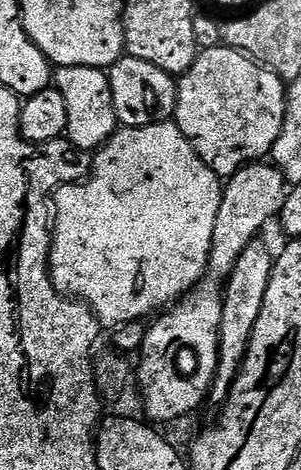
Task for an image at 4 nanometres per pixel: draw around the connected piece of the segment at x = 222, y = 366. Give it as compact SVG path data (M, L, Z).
M258 237L246 244L246 252L238 256L238 264L234 264L234 272L230 272L222 290L224 303L222 324L219 334L216 335L216 375L212 378L212 386L207 396L207 401L213 402L216 408L223 407L228 401L230 388L246 360L250 336L254 332L254 324L258 324L258 315L262 312L262 300L266 300L266 288L270 284L274 254L273 251L268 251L264 241L263 237Z

